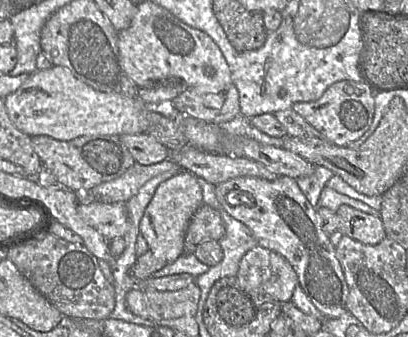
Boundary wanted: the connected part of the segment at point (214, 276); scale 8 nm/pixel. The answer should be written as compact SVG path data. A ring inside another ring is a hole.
M215 208L219 212L225 226L225 235L218 241L223 258L217 265L196 278L195 282L200 288L198 308L204 305L211 287L214 283L226 276L236 276L242 257L258 245L250 229L234 219L224 209Z

